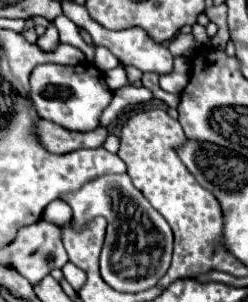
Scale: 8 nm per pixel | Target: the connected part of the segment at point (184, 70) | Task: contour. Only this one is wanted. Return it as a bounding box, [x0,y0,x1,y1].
[160,56,190,94]

